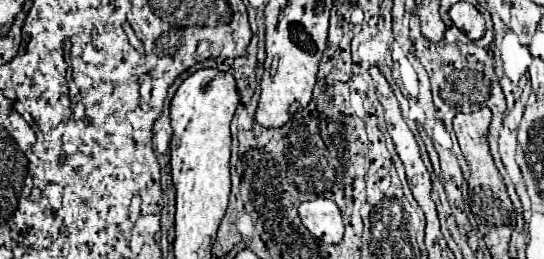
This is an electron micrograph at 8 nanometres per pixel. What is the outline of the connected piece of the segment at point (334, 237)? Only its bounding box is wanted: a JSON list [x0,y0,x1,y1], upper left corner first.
[298,199,344,243]

